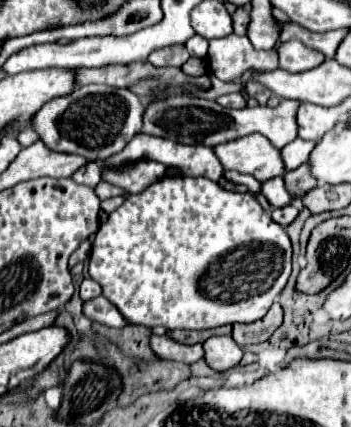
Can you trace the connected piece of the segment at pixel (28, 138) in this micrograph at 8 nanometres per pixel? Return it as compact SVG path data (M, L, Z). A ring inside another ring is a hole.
M25 128L16 136L17 141L21 144L21 146L28 147L39 140L38 134L31 128Z

